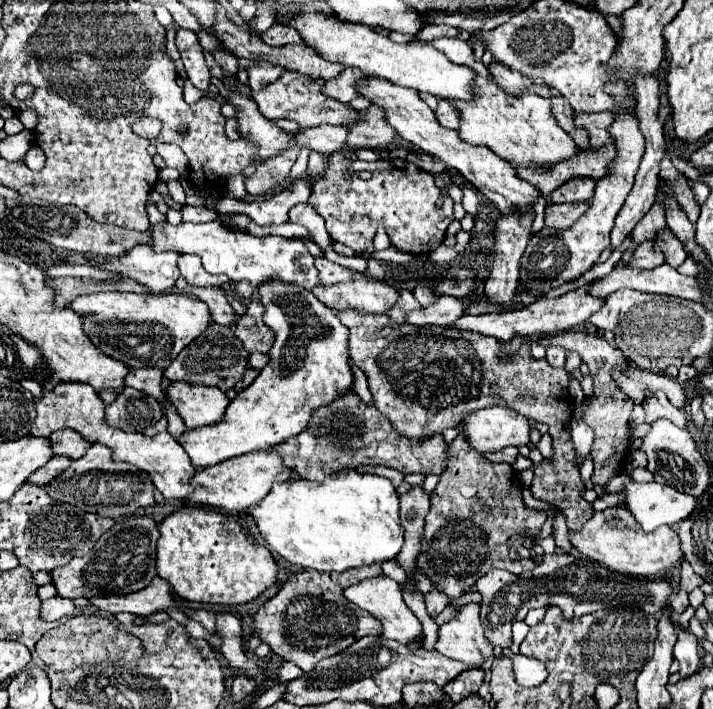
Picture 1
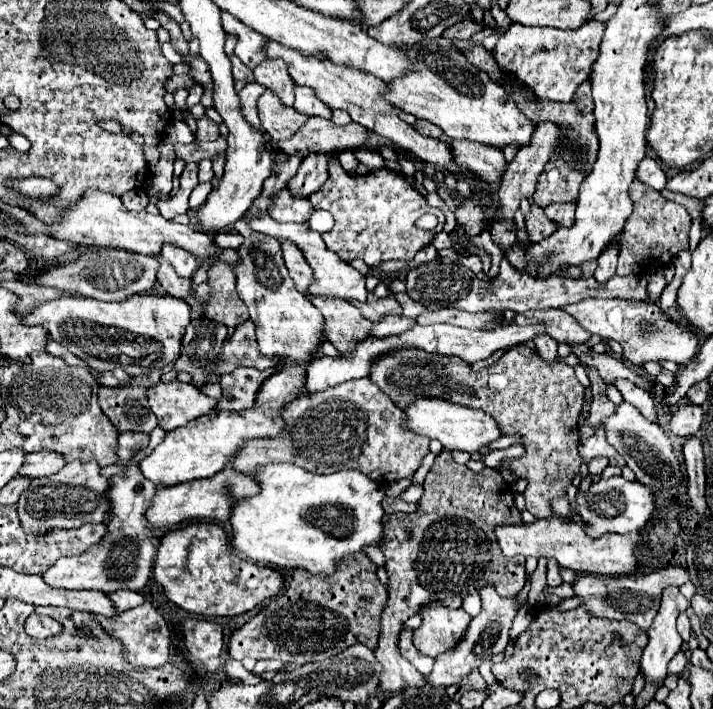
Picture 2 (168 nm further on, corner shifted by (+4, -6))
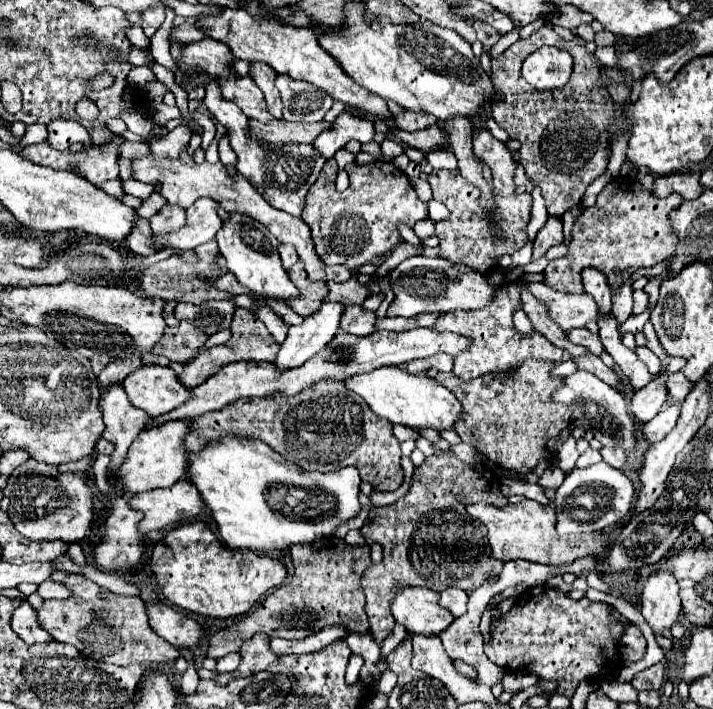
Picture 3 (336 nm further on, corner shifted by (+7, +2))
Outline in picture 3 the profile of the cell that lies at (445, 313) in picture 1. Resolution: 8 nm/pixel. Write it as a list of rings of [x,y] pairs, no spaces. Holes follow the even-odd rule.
[[[349,305],[345,307],[345,313],[341,315],[341,329],[351,335],[369,335],[373,333],[373,323],[375,323],[375,313],[363,311],[359,305]]]

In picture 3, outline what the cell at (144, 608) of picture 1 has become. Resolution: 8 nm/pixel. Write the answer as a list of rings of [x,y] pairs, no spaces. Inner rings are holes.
[[[43,581],[37,589],[37,593],[43,599],[65,599],[69,597],[69,589],[65,589],[65,585],[61,583],[53,583],[53,581]]]

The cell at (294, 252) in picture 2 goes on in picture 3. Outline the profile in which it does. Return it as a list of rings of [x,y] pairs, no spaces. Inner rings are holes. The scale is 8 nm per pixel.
[[[279,245],[279,257],[281,257],[281,263],[285,269],[289,269],[291,265],[295,265],[299,261],[297,257],[297,251],[293,249],[293,245]]]

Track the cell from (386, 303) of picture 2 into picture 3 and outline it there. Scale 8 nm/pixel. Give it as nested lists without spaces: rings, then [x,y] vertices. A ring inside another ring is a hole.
[[[349,279],[347,283],[327,283],[333,301],[341,301],[345,305],[361,305],[367,299],[367,287],[357,279]]]

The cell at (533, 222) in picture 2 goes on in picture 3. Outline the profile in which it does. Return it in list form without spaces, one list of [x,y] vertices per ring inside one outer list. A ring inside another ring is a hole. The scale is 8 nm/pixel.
[[[483,127],[475,129],[473,151],[491,169],[493,185],[495,185],[493,189],[495,209],[483,209],[479,205],[481,191],[469,181],[465,181],[459,169],[433,171],[427,181],[433,189],[433,199],[441,201],[449,209],[449,217],[435,223],[435,235],[439,239],[439,257],[451,261],[453,265],[465,265],[485,275],[499,265],[499,259],[503,255],[513,255],[517,249],[521,249],[529,241],[525,229],[531,215],[531,195],[529,193],[517,195],[515,191],[517,187],[513,183],[515,163],[513,163],[511,151],[505,143],[497,141],[487,129]]]

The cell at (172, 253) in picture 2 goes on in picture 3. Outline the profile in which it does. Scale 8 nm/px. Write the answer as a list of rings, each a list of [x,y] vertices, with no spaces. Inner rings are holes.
[[[165,205],[151,217],[153,233],[169,233],[173,229],[181,229],[181,225],[185,225],[185,209],[177,205]]]

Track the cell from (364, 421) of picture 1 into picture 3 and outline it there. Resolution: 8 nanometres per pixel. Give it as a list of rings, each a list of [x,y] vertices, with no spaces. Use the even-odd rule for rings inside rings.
[[[323,379],[291,397],[273,393],[263,399],[237,399],[225,409],[191,419],[191,423],[189,437],[185,437],[189,451],[203,449],[209,441],[225,435],[241,435],[265,441],[305,471],[333,471],[353,465],[359,469],[361,481],[371,483],[381,493],[395,491],[403,483],[403,469],[399,465],[401,449],[391,431],[391,423],[379,419],[369,405],[365,405],[357,393],[349,393],[341,381]]]

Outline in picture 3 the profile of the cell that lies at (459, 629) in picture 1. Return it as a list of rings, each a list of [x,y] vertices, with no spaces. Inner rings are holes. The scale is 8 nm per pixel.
[[[405,585],[397,589],[391,603],[393,619],[409,633],[439,635],[453,623],[453,615],[439,607],[439,593],[429,587]]]

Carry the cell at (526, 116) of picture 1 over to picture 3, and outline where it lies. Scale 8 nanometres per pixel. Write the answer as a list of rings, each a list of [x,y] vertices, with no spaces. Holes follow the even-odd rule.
[[[347,1],[343,9],[343,23],[337,29],[319,35],[319,45],[331,57],[337,59],[341,69],[349,77],[353,77],[353,81],[357,81],[371,93],[383,97],[385,101],[395,101],[403,109],[417,113],[431,113],[441,121],[447,121],[455,115],[465,115],[471,119],[475,115],[483,115],[485,99],[491,101],[493,97],[491,79],[483,71],[479,59],[473,55],[471,45],[453,29],[443,29],[425,19],[419,19],[417,23],[411,25],[393,25],[387,17],[375,17],[369,23],[365,15],[365,3]]]

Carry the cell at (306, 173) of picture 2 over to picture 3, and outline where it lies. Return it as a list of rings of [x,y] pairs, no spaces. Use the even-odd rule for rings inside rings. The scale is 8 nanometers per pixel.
[[[343,111],[333,121],[333,125],[313,141],[313,145],[323,157],[333,157],[335,151],[339,151],[351,139],[357,139],[359,143],[373,141],[373,133],[375,129],[371,119],[359,117],[351,111]]]

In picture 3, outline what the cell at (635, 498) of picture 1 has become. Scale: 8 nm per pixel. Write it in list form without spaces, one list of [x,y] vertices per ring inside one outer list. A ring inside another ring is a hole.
[[[597,463],[585,469],[573,469],[567,473],[563,485],[557,489],[557,499],[553,509],[557,515],[557,533],[593,533],[603,531],[609,525],[625,519],[631,511],[635,489],[627,475],[619,469],[613,469],[607,463]]]

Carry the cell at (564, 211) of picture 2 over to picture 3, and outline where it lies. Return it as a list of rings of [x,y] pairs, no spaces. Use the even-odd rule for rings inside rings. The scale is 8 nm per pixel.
[[[549,217],[533,243],[533,261],[543,257],[549,247],[559,245],[561,241],[563,241],[563,221],[557,217]]]

